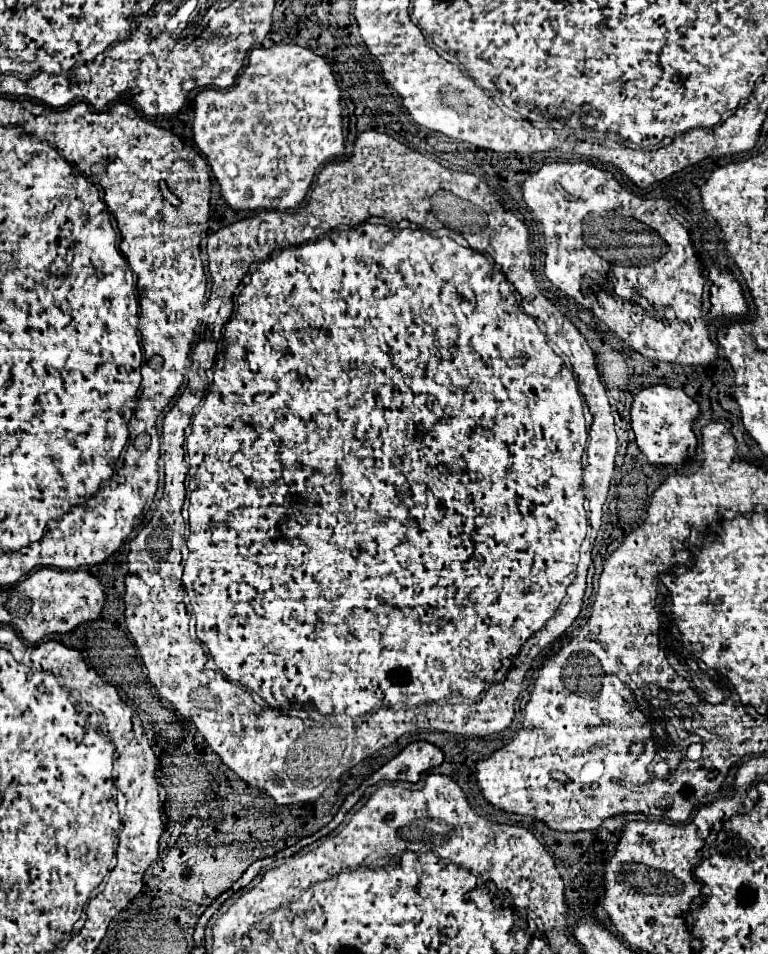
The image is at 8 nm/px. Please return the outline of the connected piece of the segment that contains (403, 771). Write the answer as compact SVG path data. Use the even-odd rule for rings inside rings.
M429 741L409 743L399 755L381 767L383 781L411 781L417 783L417 775L439 767L443 763L443 751Z

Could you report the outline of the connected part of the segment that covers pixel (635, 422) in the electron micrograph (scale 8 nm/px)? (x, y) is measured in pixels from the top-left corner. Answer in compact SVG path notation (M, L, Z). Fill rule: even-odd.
M655 385L643 389L635 397L631 405L631 427L637 439L637 447L647 455L651 465L681 467L689 457L695 457L697 437L693 433L693 425L699 413L699 403L681 389Z

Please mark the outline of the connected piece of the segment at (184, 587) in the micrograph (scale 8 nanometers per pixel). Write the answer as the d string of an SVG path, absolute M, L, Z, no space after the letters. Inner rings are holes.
M365 131L357 136L351 157L329 163L321 169L307 207L293 211L293 215L265 211L218 231L213 231L210 226L207 232L209 241L206 249L209 251L213 287L211 291L205 291L205 303L199 309L199 321L204 324L200 339L191 350L188 385L165 415L161 427L164 473L187 475L187 491L163 489L163 497L157 505L167 505L167 509L157 507L153 519L129 543L131 547L127 557L125 623L141 653L141 661L149 671L149 681L165 679L165 685L221 685L225 695L233 689L235 697L237 691L249 689L249 693L261 701L261 709L265 709L265 713L247 711L243 715L245 739L235 739L233 745L221 745L221 757L227 767L233 767L233 771L243 777L247 777L245 771L253 757L255 761L259 759L265 765L263 791L271 795L277 805L315 801L341 773L415 728L467 737L501 733L513 721L513 705L523 691L523 679L531 669L533 659L559 639L582 610L586 577L592 564L591 551L602 524L602 508L608 497L617 455L613 413L605 387L599 379L591 347L579 329L545 295L535 293L539 289L531 277L529 233L525 223L511 211L503 209L495 193L491 193L491 189L473 173L451 171L385 133ZM369 215L379 215L395 223L409 219L427 231L447 227L451 231L465 233L465 241L471 249L449 237L435 237L421 229L373 225L367 223ZM259 251L264 262L259 263L251 274L250 283L238 295L237 313L233 313L235 289L249 265L259 261ZM483 253L501 265L505 275L495 269ZM505 277L519 293L511 289L511 283ZM215 497L219 503L229 507L229 511L217 511ZM243 545L257 551L257 557L247 553ZM225 747L233 747L235 755L225 755ZM289 749L293 749L293 759L289 759L289 767L293 767L293 771L285 771ZM275 771L279 771L279 779L273 777Z

